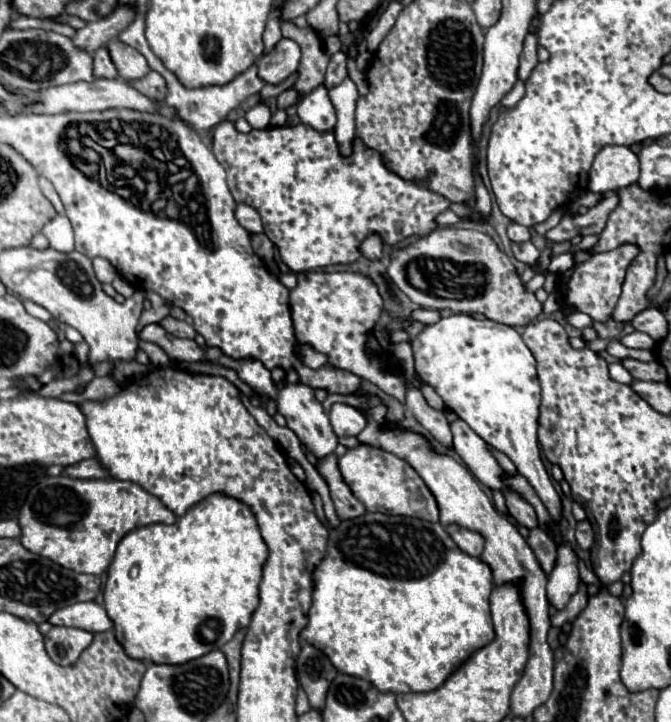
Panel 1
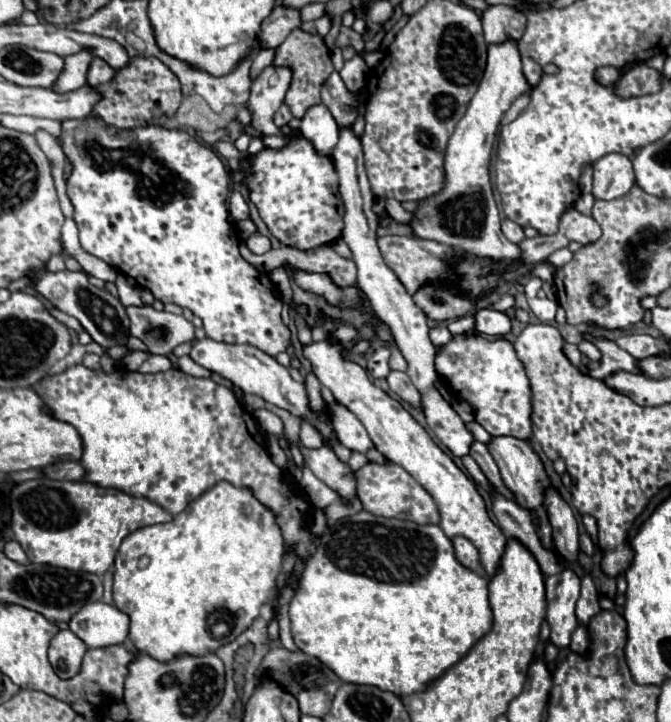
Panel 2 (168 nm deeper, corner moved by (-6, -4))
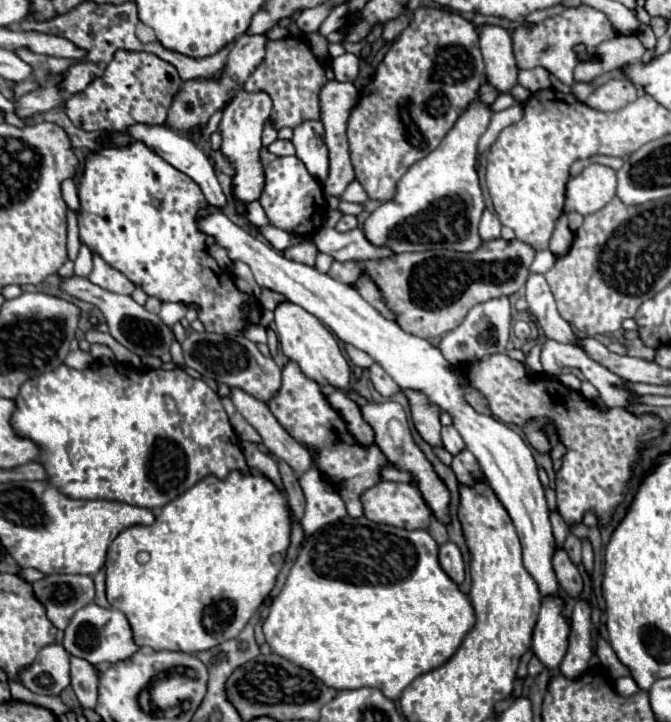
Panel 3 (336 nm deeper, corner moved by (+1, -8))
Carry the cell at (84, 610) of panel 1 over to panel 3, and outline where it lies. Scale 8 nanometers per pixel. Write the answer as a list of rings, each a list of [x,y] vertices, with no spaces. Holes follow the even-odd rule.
[[[88,603],[76,615],[72,617],[70,625],[64,629],[64,649],[80,659],[86,659],[92,665],[98,663],[120,663],[130,659],[136,651],[138,645],[132,639],[132,629],[126,619],[126,615],[118,609],[104,609],[96,603]]]

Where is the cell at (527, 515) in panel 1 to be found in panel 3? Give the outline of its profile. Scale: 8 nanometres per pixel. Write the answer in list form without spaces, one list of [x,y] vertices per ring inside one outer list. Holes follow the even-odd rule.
[[[450,425],[450,427],[442,427],[440,431],[440,437],[442,437],[442,445],[446,451],[450,451],[452,455],[456,455],[458,451],[464,449],[464,441],[460,439],[460,433]]]

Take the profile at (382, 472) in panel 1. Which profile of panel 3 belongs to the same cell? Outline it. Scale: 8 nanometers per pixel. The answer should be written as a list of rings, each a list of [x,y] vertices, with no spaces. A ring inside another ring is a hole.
[[[380,481],[362,495],[364,517],[406,531],[428,529],[430,507],[418,489],[406,483]]]

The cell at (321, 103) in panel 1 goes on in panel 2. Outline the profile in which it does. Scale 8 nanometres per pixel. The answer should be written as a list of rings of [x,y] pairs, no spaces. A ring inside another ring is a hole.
[[[323,103],[313,105],[305,113],[305,117],[301,119],[299,131],[303,137],[311,139],[311,143],[315,143],[315,149],[323,155],[331,155],[331,151],[339,139],[339,125]]]

